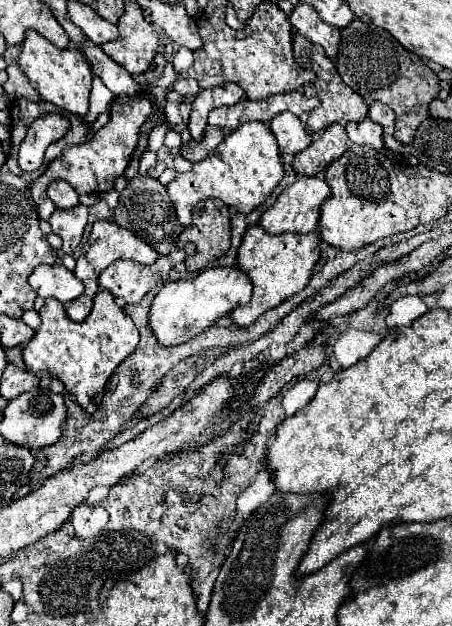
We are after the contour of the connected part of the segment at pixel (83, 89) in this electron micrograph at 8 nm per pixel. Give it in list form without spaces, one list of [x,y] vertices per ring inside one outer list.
[[[29,29],[25,33],[25,41],[21,45],[19,67],[29,79],[31,87],[45,99],[55,103],[57,107],[85,117],[89,111],[89,91],[91,91],[91,67],[79,49],[57,49],[45,37]]]

